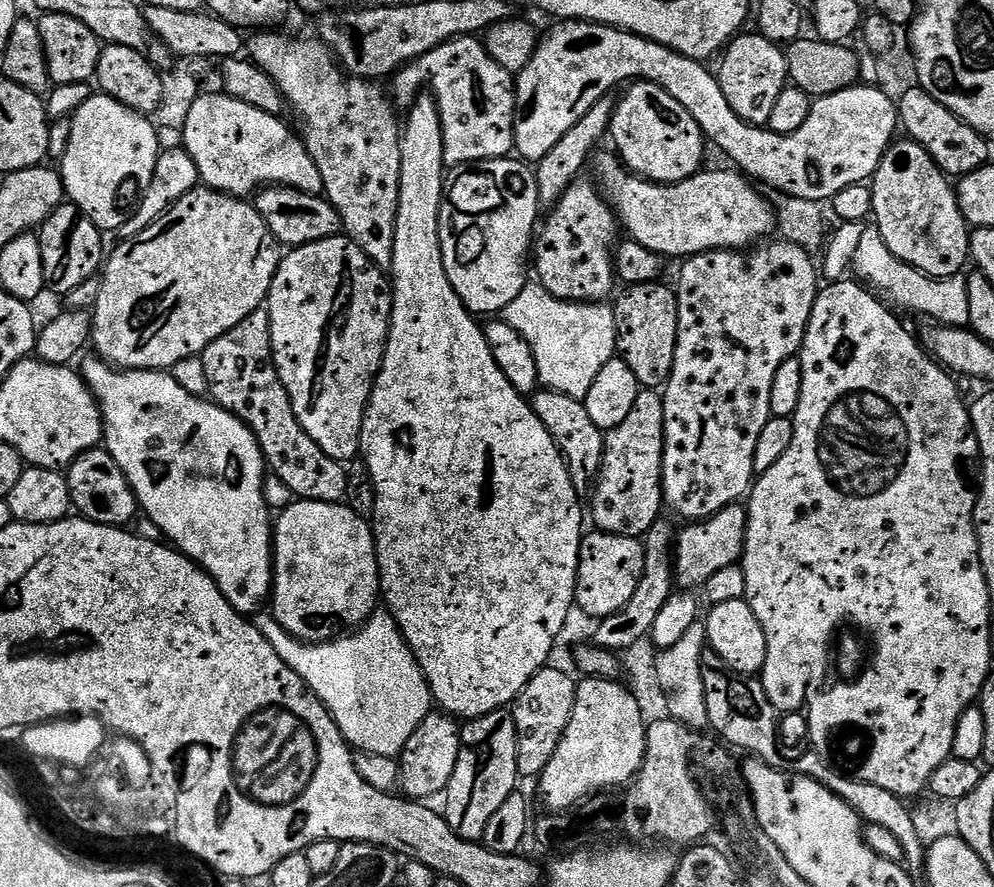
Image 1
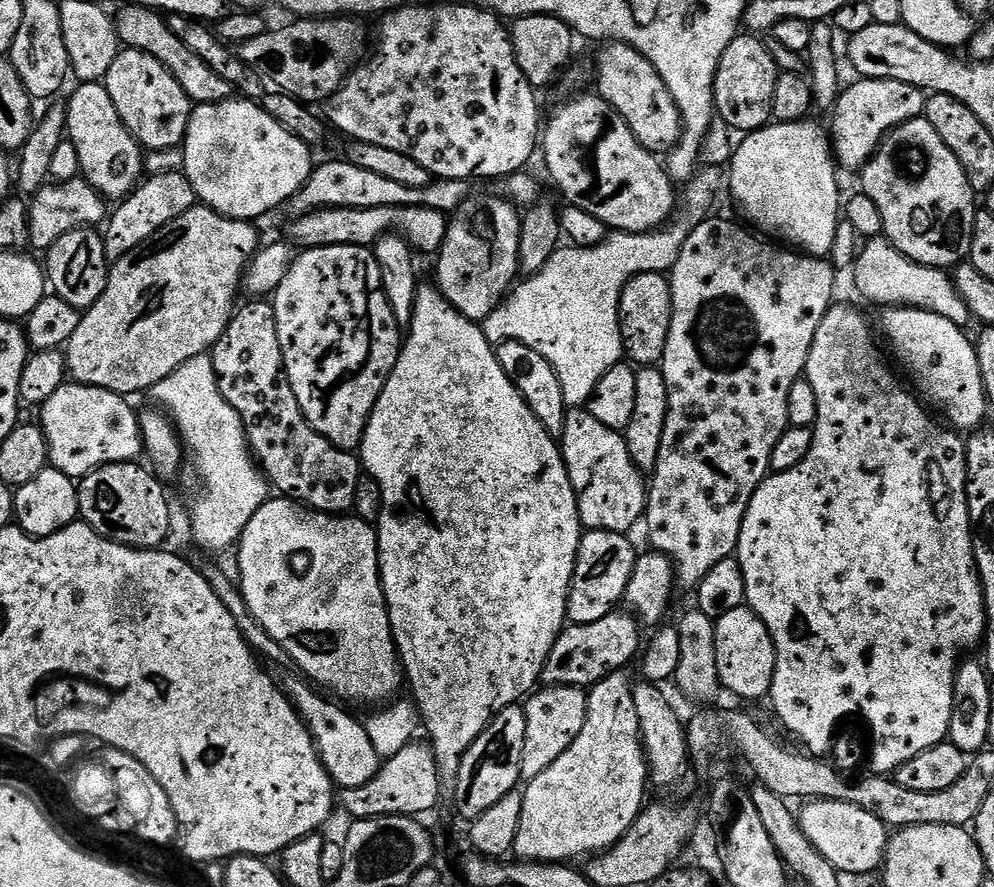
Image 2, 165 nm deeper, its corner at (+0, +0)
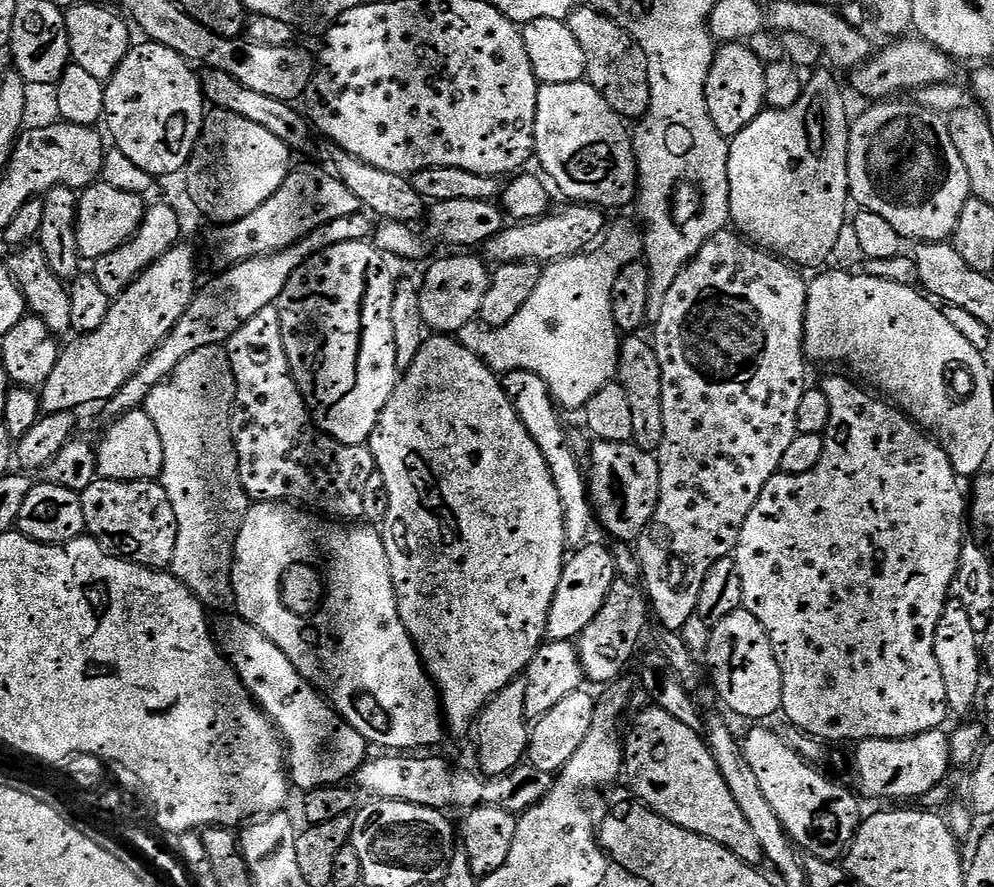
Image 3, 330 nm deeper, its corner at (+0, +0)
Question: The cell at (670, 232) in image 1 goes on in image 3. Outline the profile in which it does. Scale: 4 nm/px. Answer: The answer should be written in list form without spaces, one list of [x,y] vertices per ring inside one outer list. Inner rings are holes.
[[[586,80],[543,85],[534,153],[544,167],[543,175],[577,204],[609,210],[624,208],[631,200],[633,203],[638,196],[638,164],[634,159],[633,137],[630,132],[628,136],[623,123],[627,124],[609,106],[603,91]]]

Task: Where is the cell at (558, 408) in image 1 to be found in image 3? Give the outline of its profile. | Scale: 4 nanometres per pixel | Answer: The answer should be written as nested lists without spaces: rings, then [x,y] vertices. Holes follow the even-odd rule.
[[[596,440],[592,448],[592,474],[590,470],[591,501],[595,507],[595,515],[599,523],[604,523],[604,528],[617,541],[636,542],[645,535],[646,529],[652,522],[656,507],[660,502],[660,461],[644,448],[639,448],[639,443],[629,442],[619,444],[609,440]]]

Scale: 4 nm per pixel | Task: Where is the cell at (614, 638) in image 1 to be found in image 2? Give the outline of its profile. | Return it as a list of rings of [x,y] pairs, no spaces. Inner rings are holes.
[[[627,610],[611,612],[606,618],[598,618],[598,622],[565,627],[546,658],[546,666],[540,675],[541,681],[549,688],[574,686],[591,689],[592,685],[608,676],[617,675],[632,659],[637,659],[642,648],[640,631],[640,621]]]

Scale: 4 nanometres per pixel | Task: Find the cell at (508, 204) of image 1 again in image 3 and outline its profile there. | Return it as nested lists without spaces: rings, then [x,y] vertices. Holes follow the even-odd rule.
[[[452,254],[449,260],[438,261],[429,270],[428,277],[423,277],[420,290],[422,314],[425,325],[433,333],[459,333],[462,326],[473,323],[481,315],[481,308],[489,288],[492,287],[494,276],[489,265],[479,255],[472,255],[476,254]]]

